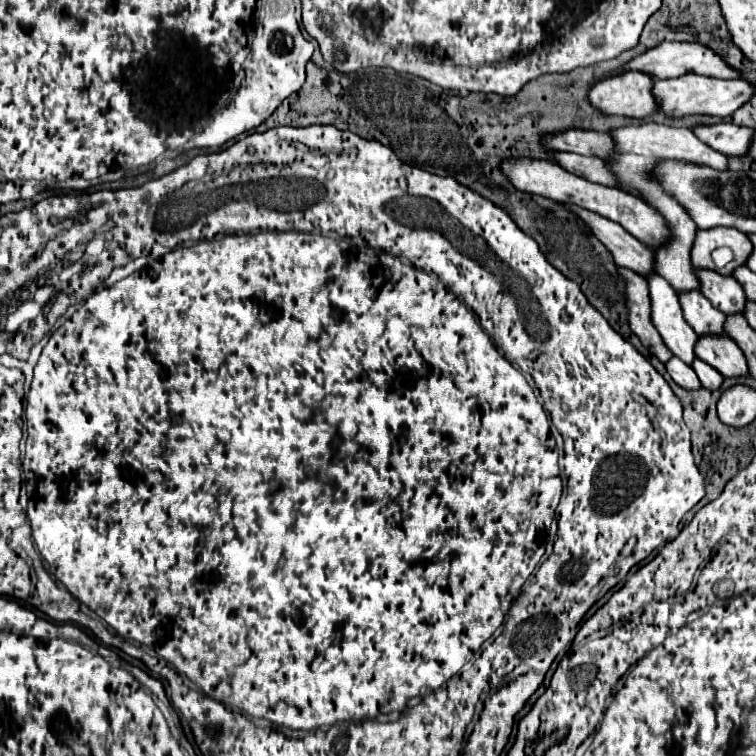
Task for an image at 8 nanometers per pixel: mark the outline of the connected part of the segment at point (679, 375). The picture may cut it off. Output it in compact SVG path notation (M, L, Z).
M676 356L666 362L666 370L668 370L668 374L672 376L672 380L674 380L678 386L682 386L684 390L696 390L696 388L702 386L700 380L698 380L698 376L696 376L696 372L692 370L692 366L684 364L684 362L682 362L680 358L676 358Z

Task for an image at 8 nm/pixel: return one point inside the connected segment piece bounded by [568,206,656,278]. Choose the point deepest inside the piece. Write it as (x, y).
(628, 252)

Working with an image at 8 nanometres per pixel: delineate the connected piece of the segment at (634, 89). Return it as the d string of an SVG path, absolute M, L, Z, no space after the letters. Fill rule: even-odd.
M626 72L592 86L588 100L604 116L644 118L656 112L656 102L650 94L652 84L654 80L648 74Z

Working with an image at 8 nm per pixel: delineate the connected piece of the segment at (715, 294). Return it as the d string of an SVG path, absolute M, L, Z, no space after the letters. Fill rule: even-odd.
M696 270L700 278L700 292L722 310L726 316L730 314L744 314L744 302L746 294L742 286L732 276L720 276L712 270Z

